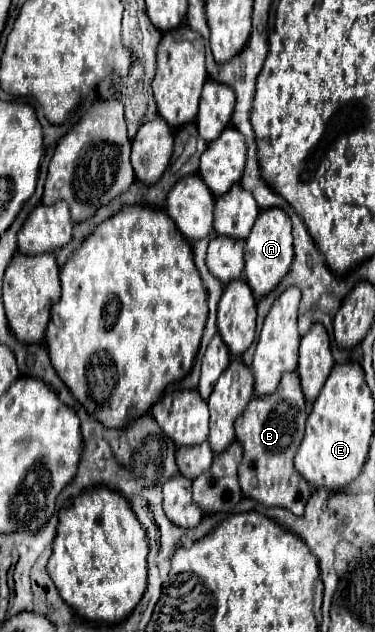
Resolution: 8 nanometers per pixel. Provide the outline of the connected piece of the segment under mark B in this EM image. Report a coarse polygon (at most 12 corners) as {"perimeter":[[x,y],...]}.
{"perimeter":[[296,373],[236,419],[246,497],[302,515],[294,469],[306,401]]}

